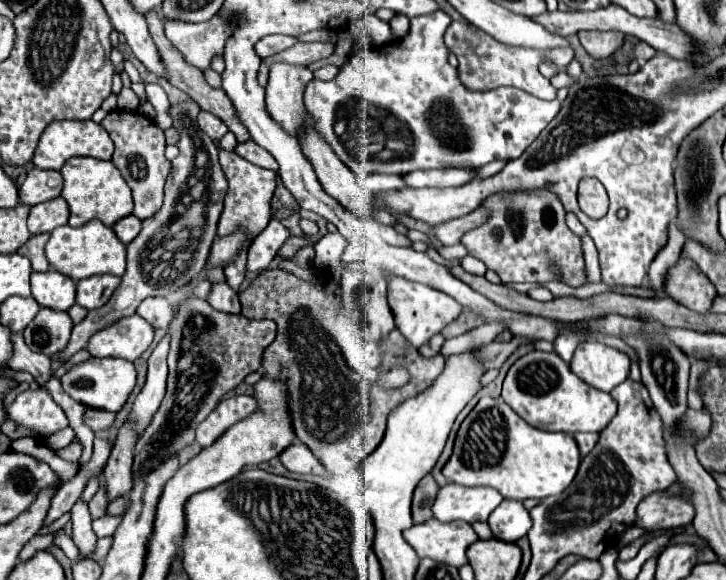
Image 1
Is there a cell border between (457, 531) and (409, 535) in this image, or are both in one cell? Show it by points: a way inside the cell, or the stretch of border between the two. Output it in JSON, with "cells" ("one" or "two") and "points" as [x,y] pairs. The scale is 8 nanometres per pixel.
{"cells":"one","points":[[431,539]]}

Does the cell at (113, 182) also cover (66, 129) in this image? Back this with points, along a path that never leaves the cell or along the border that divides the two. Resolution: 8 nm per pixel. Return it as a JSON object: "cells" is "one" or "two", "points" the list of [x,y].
{"cells":"two","points":[[61,171],[61,168],[65,165],[65,162],[67,162],[69,158],[74,158],[75,156],[98,158],[99,160],[104,161],[111,160]]}

